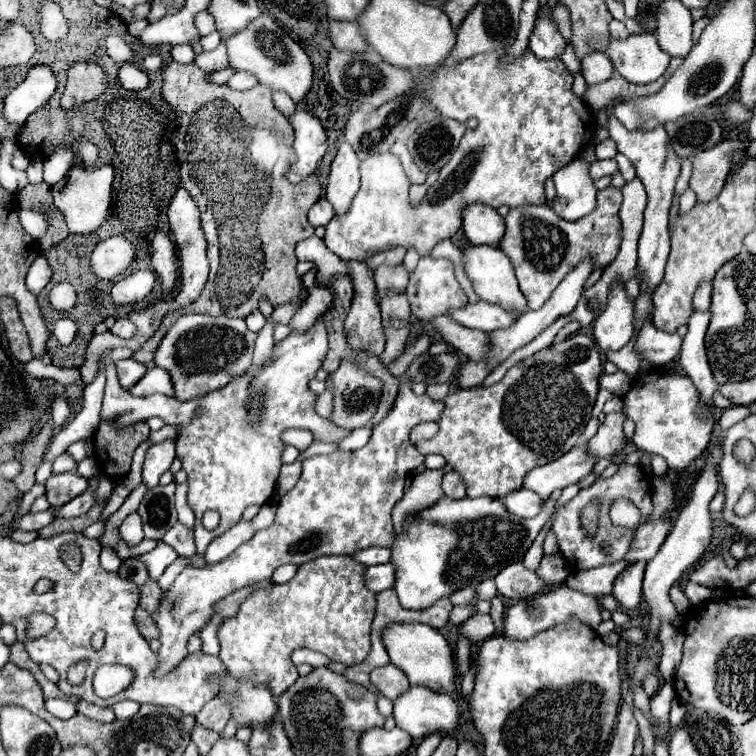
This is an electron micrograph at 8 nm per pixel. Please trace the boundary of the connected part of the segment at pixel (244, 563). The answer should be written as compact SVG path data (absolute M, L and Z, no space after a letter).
M410 383L402 385L392 411L374 427L370 441L362 449L350 451L350 453L338 449L332 455L318 455L318 457L310 457L302 461L300 481L296 483L292 491L288 491L280 499L274 523L268 529L256 531L250 541L240 545L228 559L220 563L204 565L204 567L186 567L176 577L172 587L164 591L160 607L154 613L154 621L160 629L160 643L162 643L158 651L156 677L162 679L170 675L170 671L174 671L178 663L188 655L188 649L186 649L188 639L206 627L206 623L214 615L214 605L220 599L248 585L268 581L280 565L292 563L300 567L302 563L314 561L316 557L322 557L322 555L352 555L352 551L366 549L366 547L390 547L392 533L394 533L392 519L390 519L392 507L404 491L404 479L408 471L424 463L424 455L420 455L416 447L410 443L410 431L422 421L438 421L440 411L442 411L442 401L440 403L432 401L428 395L414 395L410 389Z

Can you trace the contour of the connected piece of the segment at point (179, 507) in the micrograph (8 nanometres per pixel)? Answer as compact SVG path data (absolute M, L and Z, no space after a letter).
M182 483L176 487L176 511L178 511L178 521L186 525L188 529L194 527L194 513L188 505L188 485Z

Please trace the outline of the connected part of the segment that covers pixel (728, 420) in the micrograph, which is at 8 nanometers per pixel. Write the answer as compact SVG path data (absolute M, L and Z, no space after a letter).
M732 405L732 407L728 407L728 409L722 411L722 415L720 415L720 419L718 419L718 425L720 425L722 431L726 431L726 429L730 429L732 425L736 425L738 421L742 421L748 413L750 413L748 407L744 407L744 405Z

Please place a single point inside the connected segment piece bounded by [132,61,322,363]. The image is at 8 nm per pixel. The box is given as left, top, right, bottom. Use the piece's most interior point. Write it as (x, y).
(233, 159)

